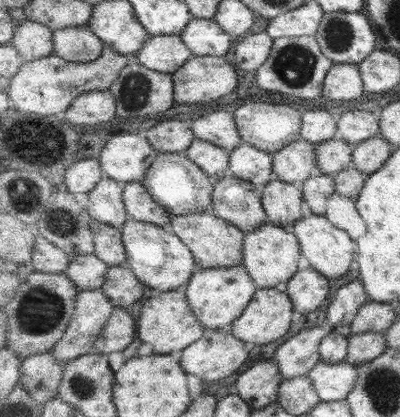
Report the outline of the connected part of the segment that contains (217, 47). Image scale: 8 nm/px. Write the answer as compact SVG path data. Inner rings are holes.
M193 18L181 38L194 56L224 56L232 47L232 36L214 19Z

